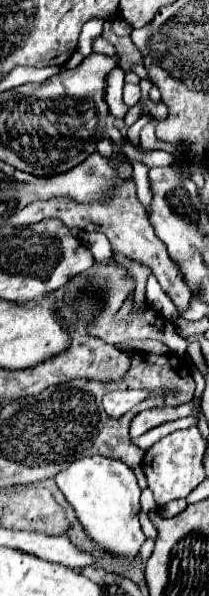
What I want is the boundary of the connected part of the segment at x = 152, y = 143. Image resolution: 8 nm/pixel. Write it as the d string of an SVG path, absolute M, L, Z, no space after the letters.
M153 121L148 123L148 126L144 126L142 128L142 132L140 132L140 146L144 148L144 150L168 150L168 152L176 152L176 148L174 146L168 146L166 142L162 142L162 140L158 140L155 134L155 126L157 125L157 121Z

